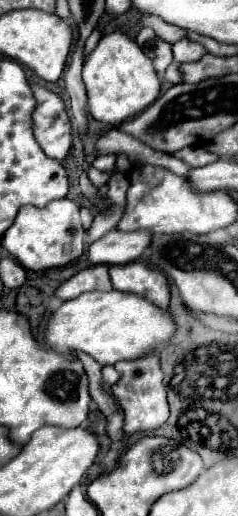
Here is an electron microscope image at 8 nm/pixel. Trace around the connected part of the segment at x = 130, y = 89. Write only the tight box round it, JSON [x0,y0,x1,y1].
[83,32,161,126]

